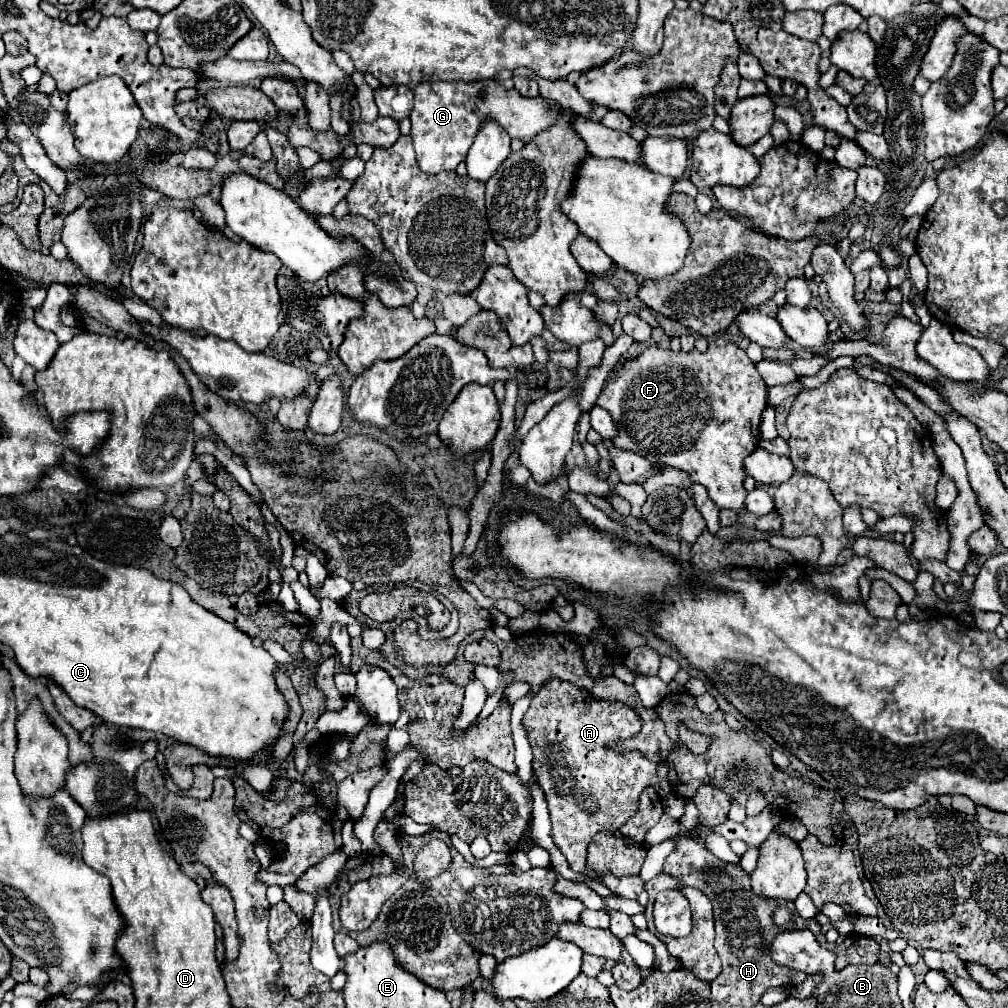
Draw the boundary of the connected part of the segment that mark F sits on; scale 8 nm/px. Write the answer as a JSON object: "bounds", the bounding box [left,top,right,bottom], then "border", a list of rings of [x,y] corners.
{"bounds":[596,338,766,514],"border":[[[712,338],[704,354],[698,350],[672,352],[650,346],[636,360],[628,360],[620,368],[620,376],[604,386],[596,404],[606,408],[618,426],[618,438],[612,440],[614,446],[632,450],[648,462],[684,470],[690,474],[692,482],[698,482],[708,490],[710,500],[720,510],[732,510],[736,514],[746,512],[744,498],[748,492],[744,490],[746,474],[742,462],[758,448],[760,416],[766,408],[766,384],[754,362],[734,342]]]}

